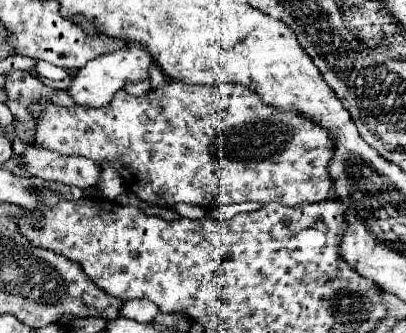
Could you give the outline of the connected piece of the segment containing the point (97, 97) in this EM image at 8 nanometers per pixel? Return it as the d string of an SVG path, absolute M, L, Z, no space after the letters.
M123 47L115 53L107 53L107 55L99 55L95 57L91 63L87 63L85 67L81 67L69 87L71 97L75 99L77 105L85 105L85 107L105 107L109 105L109 101L113 99L113 95L117 91L121 91L127 83L137 83L149 77L149 67L151 67L153 59L149 53L145 53L143 49L135 49L135 47Z

